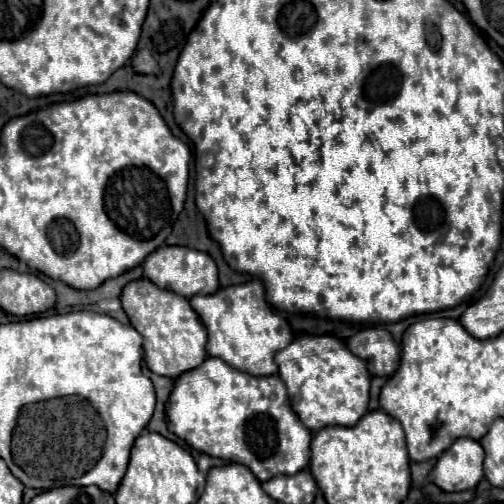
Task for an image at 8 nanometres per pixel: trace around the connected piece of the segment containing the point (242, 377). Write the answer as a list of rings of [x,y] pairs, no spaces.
[[[207,358],[199,368],[175,380],[167,406],[169,430],[193,450],[245,464],[259,482],[279,474],[301,472],[309,464],[311,432],[291,410],[287,388],[279,376],[251,376],[219,358]]]

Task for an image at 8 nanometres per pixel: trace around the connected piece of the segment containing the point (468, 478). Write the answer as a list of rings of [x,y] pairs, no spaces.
[[[459,438],[439,454],[427,480],[443,492],[471,490],[483,478],[485,452],[477,440]]]

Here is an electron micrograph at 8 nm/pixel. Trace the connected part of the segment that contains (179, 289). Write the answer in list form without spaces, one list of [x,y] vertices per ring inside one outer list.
[[[161,246],[161,248],[157,248],[143,262],[143,270],[145,270],[145,278],[149,278],[159,288],[171,290],[171,292],[185,296],[185,298],[191,298],[195,294],[209,296],[209,294],[215,294],[219,290],[217,266],[215,266],[213,258],[205,252],[191,250],[185,246]]]

